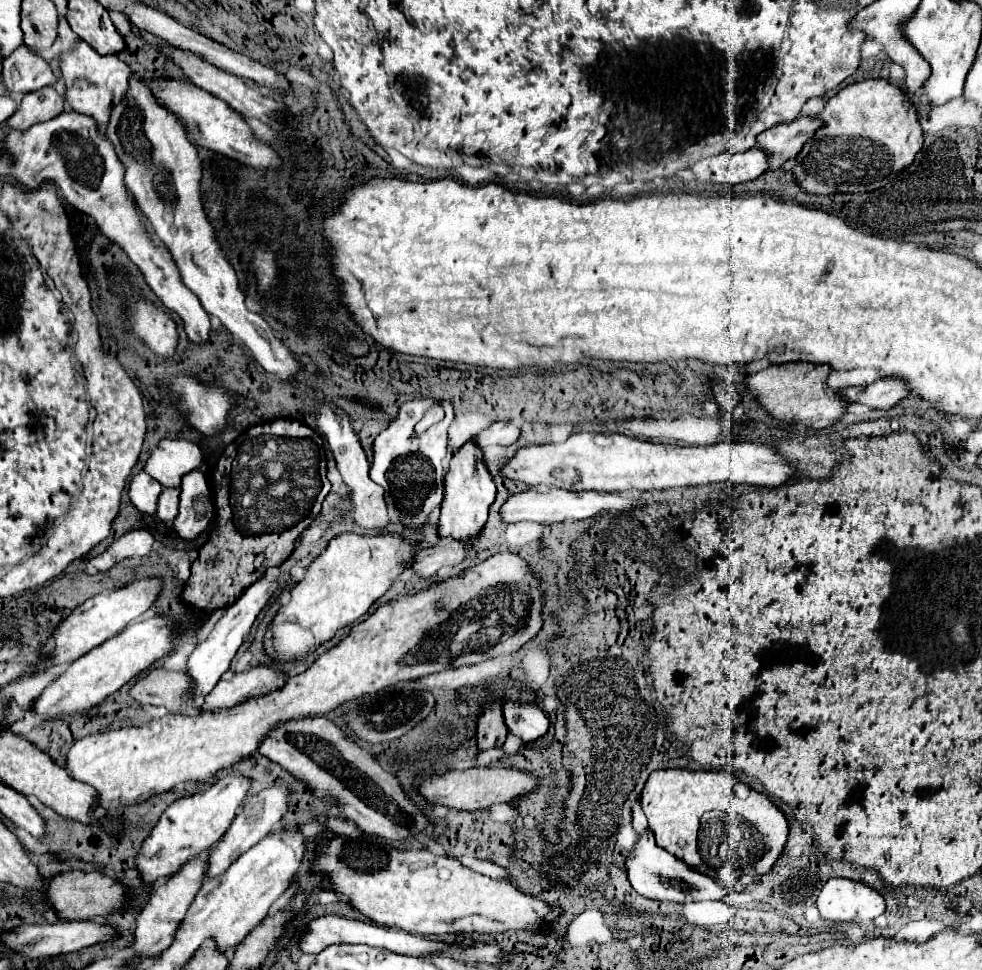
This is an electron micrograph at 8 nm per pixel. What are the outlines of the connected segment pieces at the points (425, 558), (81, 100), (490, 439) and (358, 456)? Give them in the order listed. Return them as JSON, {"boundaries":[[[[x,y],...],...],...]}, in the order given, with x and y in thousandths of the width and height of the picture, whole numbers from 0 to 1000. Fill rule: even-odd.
{"boundaries":[[[[352,549],[352,552],[340,554],[330,566],[330,570],[326,570],[316,580],[310,597],[297,605],[295,622],[285,624],[277,640],[301,642],[310,648],[316,648],[324,663],[332,663],[342,655],[344,648],[367,638],[377,628],[377,624],[395,609],[401,595],[405,595],[418,582],[418,578],[420,578],[418,587],[422,589],[422,593],[432,595],[432,597],[440,595],[448,585],[456,580],[468,580],[460,576],[464,572],[473,572],[473,566],[462,564],[460,560],[462,558],[454,556],[450,562],[442,562],[442,564],[426,568],[426,564],[420,566],[422,558],[418,554],[395,552],[395,549],[383,552],[383,554]],[[452,562],[460,562],[460,564],[452,564]]],[[[81,42],[81,46],[63,57],[63,81],[67,86],[67,106],[86,119],[92,119],[98,127],[110,127],[114,112],[124,106],[132,92],[132,79],[138,75],[130,65],[120,61],[118,57],[100,57],[90,44]]],[[[505,434],[501,436],[497,442],[489,444],[487,448],[483,448],[483,457],[493,463],[499,459],[521,459],[530,448],[530,442],[523,440],[521,436],[513,436],[513,434]]],[[[324,415],[322,418],[324,424],[322,424],[322,436],[324,436],[324,442],[332,448],[334,453],[334,459],[340,467],[340,473],[342,473],[342,479],[344,479],[344,486],[350,494],[350,498],[356,502],[358,506],[358,519],[360,523],[354,527],[354,533],[360,541],[369,543],[369,545],[393,545],[395,541],[395,529],[393,529],[393,519],[391,519],[391,504],[387,500],[383,500],[377,492],[375,492],[375,486],[377,486],[377,477],[373,473],[373,467],[358,442],[358,436],[356,432],[340,418],[330,418],[330,415]]]]}

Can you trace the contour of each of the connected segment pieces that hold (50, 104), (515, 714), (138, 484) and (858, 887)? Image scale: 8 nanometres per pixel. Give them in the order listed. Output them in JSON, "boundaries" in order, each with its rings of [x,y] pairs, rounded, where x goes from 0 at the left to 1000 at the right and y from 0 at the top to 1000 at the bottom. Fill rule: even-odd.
{"boundaries":[[[[43,90],[39,94],[26,96],[16,112],[16,116],[6,125],[10,133],[26,135],[37,127],[51,125],[65,114],[65,100],[61,100],[55,90]]],[[[513,721],[513,741],[519,756],[527,758],[532,764],[544,764],[558,754],[558,741],[546,725],[530,725]]],[[[143,486],[141,490],[134,492],[132,496],[132,516],[134,521],[147,529],[147,531],[157,531],[159,529],[159,516],[161,516],[161,510],[165,506],[165,500],[155,494],[149,486]]],[[[843,906],[831,935],[841,949],[886,949],[900,941],[900,927],[894,919],[868,906]]]]}

